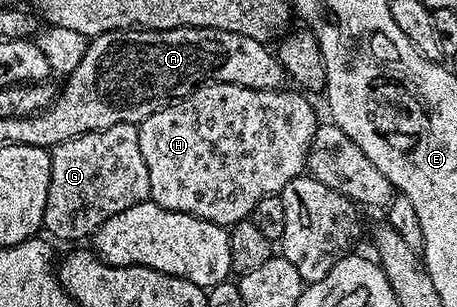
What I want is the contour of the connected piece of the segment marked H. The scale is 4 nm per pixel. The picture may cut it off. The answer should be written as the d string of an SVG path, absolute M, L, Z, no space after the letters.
M212 81L195 89L189 97L154 111L138 125L138 147L142 147L142 159L146 159L146 171L150 171L151 201L175 213L194 215L225 227L249 220L262 199L277 196L290 179L305 172L318 118L315 107L303 96L307 97L288 87L251 89Z

